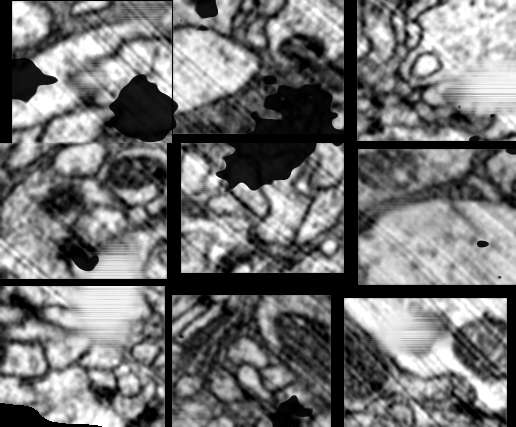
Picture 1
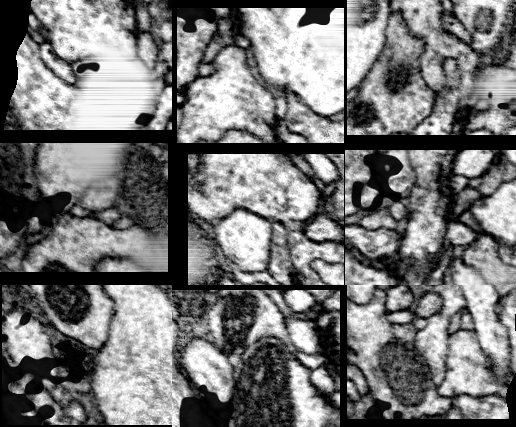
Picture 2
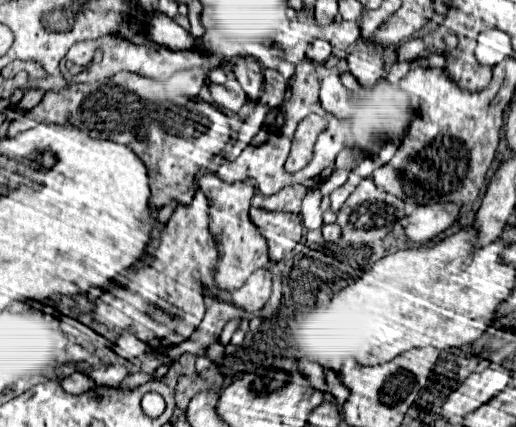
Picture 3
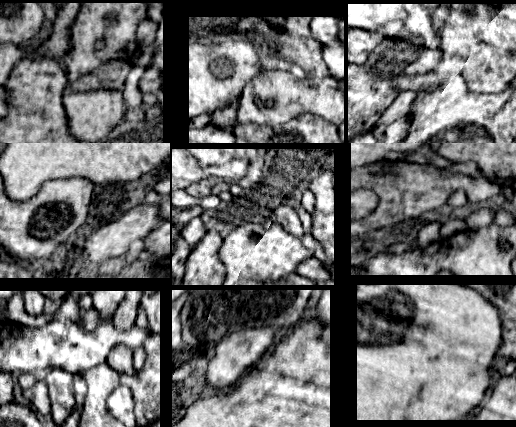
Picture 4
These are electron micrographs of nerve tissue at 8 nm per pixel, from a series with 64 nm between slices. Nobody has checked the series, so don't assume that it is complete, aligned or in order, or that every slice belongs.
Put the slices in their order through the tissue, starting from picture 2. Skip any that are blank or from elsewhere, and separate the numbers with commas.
2, 4, 3, 1

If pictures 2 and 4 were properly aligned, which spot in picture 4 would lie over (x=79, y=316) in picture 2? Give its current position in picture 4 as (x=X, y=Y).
(x=63, y=203)

